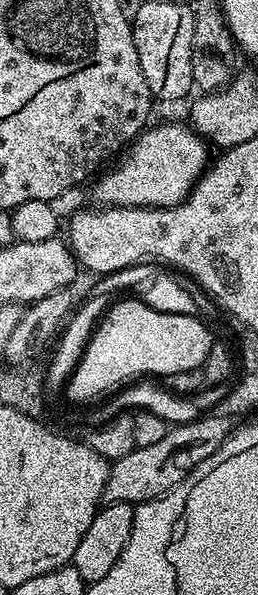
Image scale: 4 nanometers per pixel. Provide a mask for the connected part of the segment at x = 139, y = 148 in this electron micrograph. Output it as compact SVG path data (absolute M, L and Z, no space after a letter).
M175 120L172 124L144 128L96 182L95 196L99 199L96 201L117 208L168 208L182 204L195 191L208 167L208 141L190 123L187 124Z

